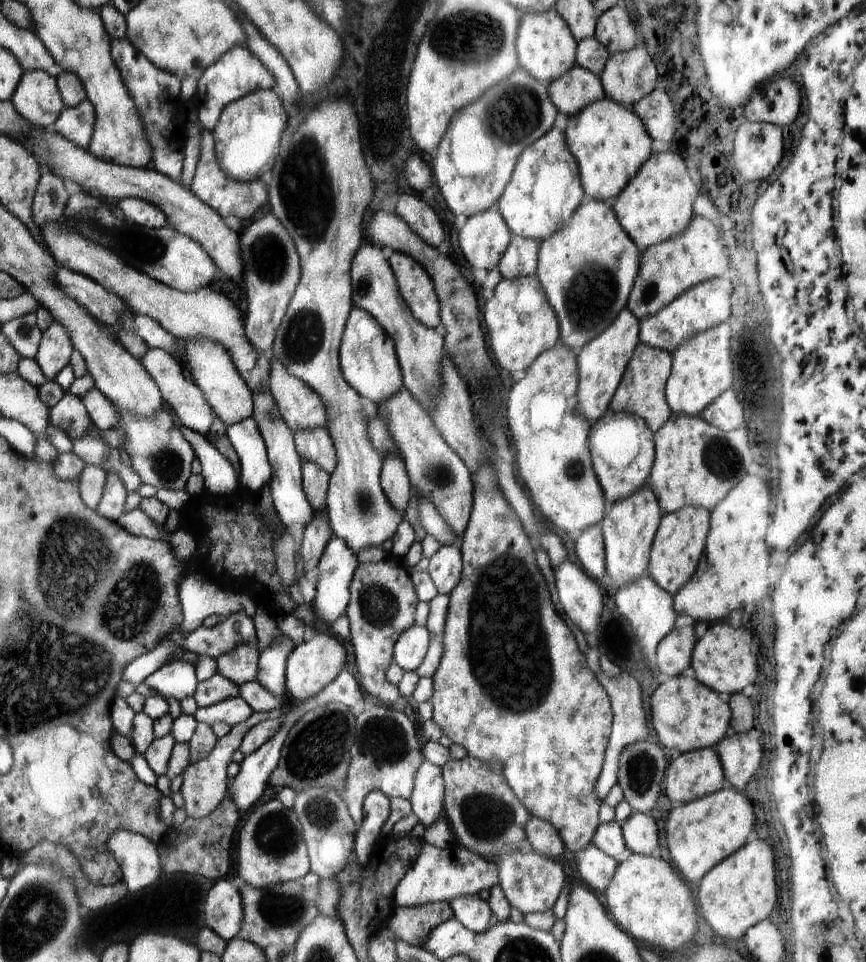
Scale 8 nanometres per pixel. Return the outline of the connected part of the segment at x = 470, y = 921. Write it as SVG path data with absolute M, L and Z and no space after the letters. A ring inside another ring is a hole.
M478 894L454 896L448 904L454 912L454 918L470 932L485 931L493 921L493 909Z

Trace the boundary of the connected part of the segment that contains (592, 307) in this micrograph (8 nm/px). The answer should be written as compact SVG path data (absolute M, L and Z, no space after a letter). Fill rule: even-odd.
M594 199L583 201L566 228L539 243L536 276L558 319L559 338L576 356L627 306L640 268L641 253L620 226L614 209Z

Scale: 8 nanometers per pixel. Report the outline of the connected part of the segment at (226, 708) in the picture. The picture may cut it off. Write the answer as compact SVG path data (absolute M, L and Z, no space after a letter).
M236 696L236 698L230 698L230 700L226 698L226 700L208 708L199 707L193 716L197 722L203 722L208 726L212 726L216 722L225 722L230 726L236 726L243 720L248 720L252 711L252 708L244 702L241 696Z

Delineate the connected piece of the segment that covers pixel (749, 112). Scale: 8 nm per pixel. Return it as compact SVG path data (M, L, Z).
M778 78L746 102L744 116L748 120L772 122L778 126L792 124L800 114L800 90L792 78Z

